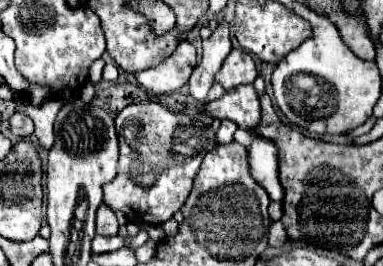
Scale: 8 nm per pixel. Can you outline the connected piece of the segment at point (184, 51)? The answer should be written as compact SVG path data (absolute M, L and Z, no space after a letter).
M182 41L178 45L178 51L174 51L174 55L164 59L158 67L136 73L136 79L148 93L154 95L174 93L180 87L184 87L184 83L188 83L188 77L194 71L194 67L196 67L196 49L188 41Z

